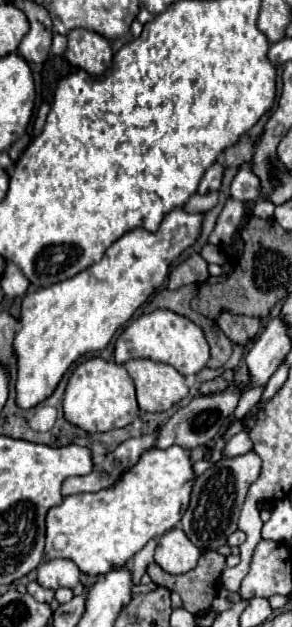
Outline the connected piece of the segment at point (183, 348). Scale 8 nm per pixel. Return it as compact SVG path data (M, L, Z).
M158 309L148 315L140 315L122 331L114 349L116 363L126 363L130 359L152 359L158 363L172 365L184 377L202 371L208 363L208 357L210 357L210 347L206 343L202 329L194 325L190 319L176 315L168 309Z

